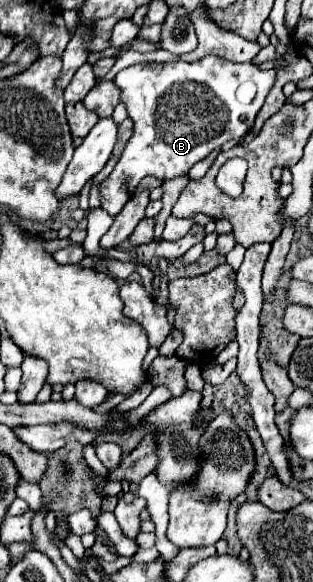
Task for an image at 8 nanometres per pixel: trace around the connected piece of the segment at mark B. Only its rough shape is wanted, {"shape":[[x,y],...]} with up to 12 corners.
{"shape":[[208,54],[114,84],[134,132],[100,184],[116,216],[254,124],[276,80]]}

